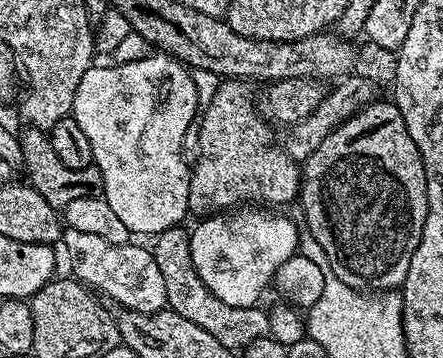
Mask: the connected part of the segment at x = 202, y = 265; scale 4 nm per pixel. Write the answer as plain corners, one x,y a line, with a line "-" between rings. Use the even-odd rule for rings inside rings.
238,206
224,212
214,212
212,216
204,217
197,229
189,232
191,246
191,262
203,278
207,290
219,298
227,306
236,308
252,308
258,303
261,291
274,283
274,276
281,266
299,252
299,235
297,224
280,216
280,211
269,206

